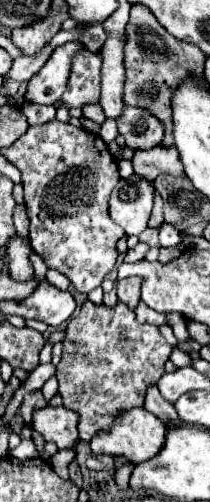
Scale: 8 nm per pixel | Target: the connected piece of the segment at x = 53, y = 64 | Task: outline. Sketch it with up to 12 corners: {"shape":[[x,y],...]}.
{"shape":[[81,41],[57,47],[31,77],[25,99],[53,105],[65,93]]}

